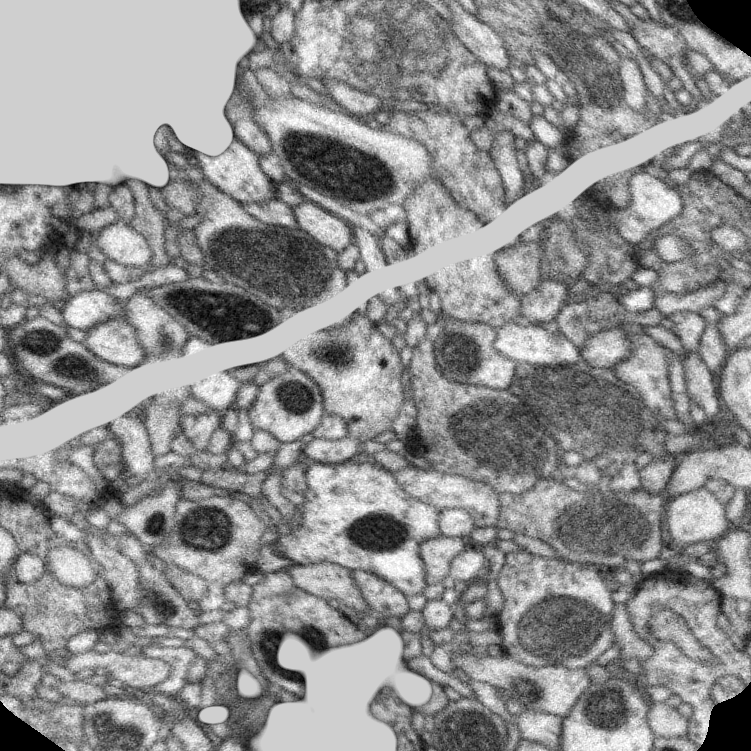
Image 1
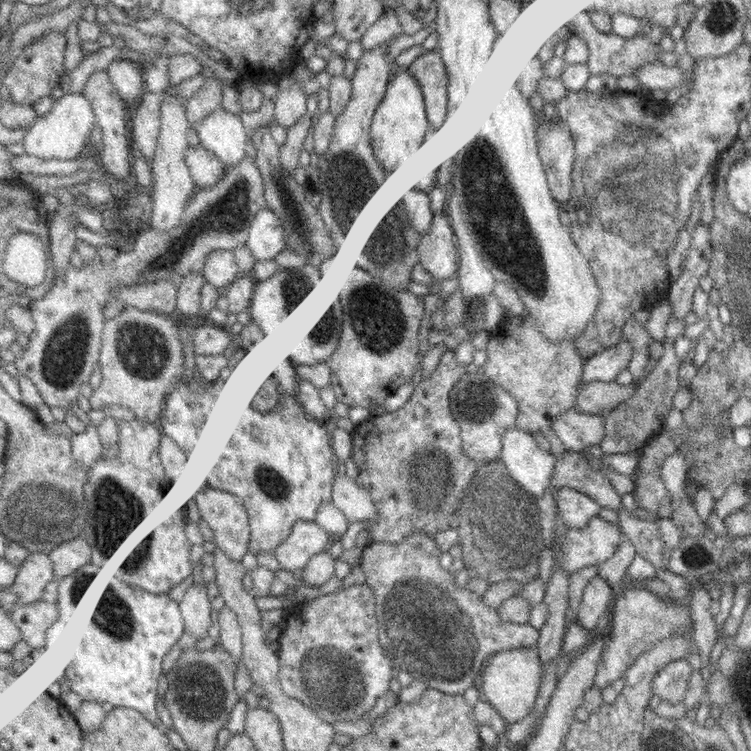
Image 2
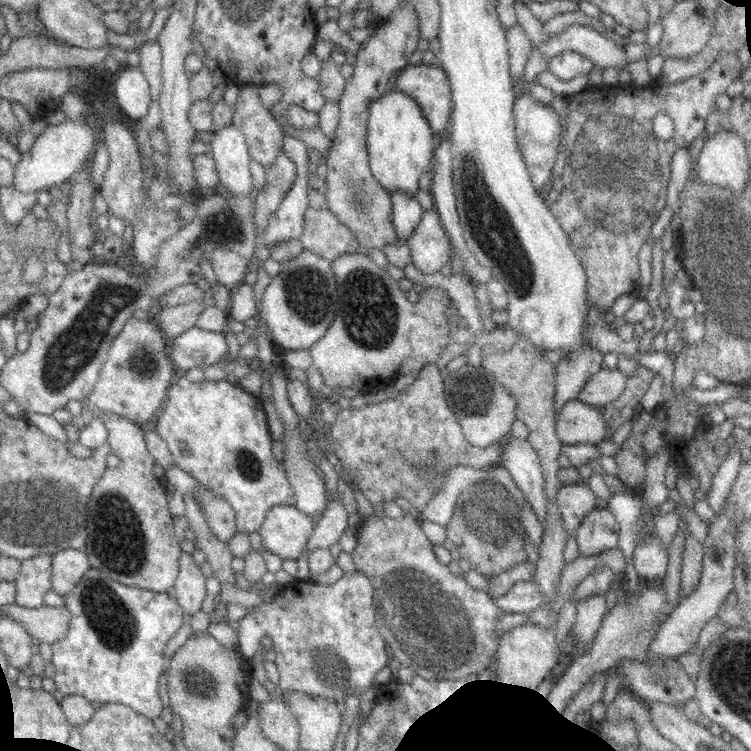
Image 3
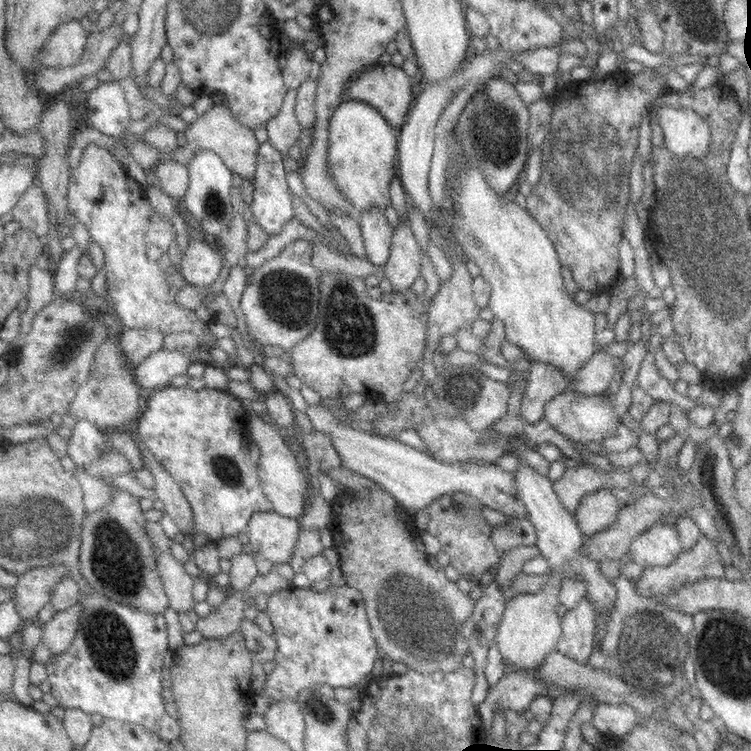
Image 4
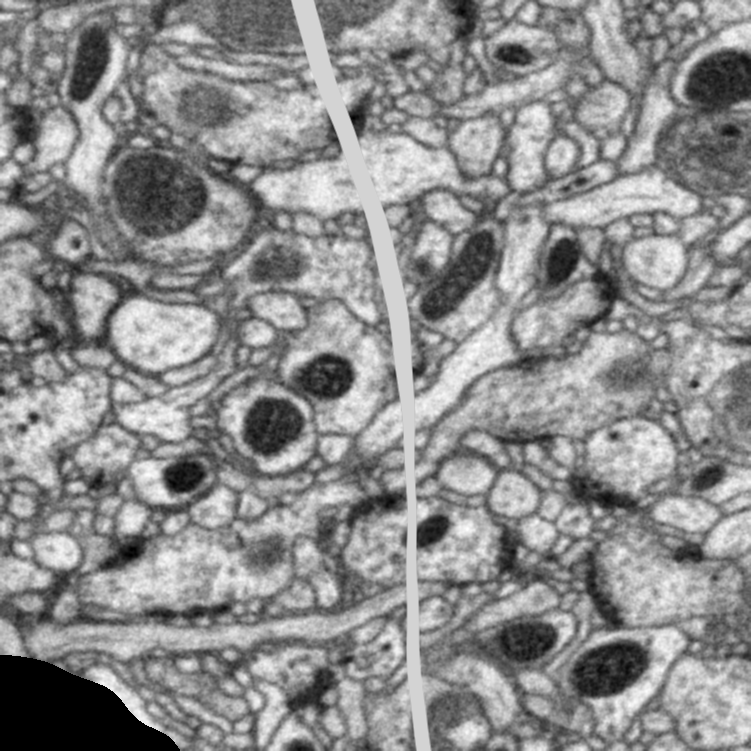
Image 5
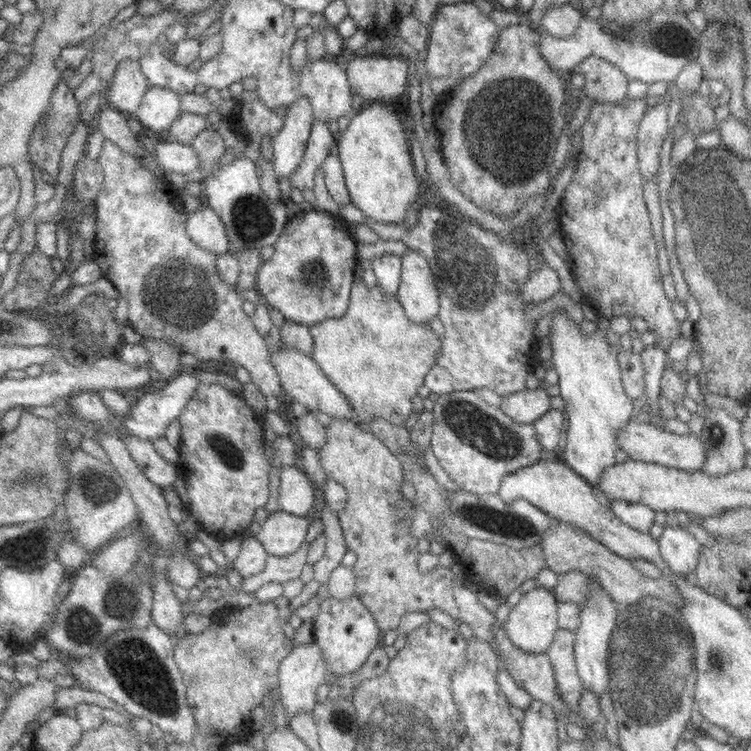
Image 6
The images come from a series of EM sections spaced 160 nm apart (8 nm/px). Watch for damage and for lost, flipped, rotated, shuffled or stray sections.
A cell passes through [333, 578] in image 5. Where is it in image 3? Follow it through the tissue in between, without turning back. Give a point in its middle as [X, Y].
[196, 349]

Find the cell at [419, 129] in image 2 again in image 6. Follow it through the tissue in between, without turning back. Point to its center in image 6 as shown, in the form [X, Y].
[376, 153]

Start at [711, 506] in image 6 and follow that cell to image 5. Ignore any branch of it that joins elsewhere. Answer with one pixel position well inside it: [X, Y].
[529, 139]

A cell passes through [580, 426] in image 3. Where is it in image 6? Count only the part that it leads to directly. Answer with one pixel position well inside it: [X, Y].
[645, 443]

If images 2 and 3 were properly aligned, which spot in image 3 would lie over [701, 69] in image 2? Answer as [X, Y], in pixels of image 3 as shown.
[686, 60]

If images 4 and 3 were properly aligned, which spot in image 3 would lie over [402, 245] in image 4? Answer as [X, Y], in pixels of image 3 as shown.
[427, 245]

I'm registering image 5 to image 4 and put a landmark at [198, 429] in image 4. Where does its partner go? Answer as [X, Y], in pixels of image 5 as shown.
[386, 543]

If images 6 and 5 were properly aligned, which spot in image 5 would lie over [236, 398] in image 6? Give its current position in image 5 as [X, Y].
[368, 521]

